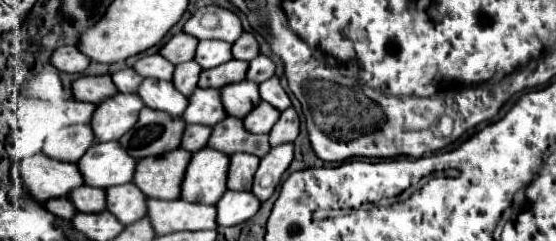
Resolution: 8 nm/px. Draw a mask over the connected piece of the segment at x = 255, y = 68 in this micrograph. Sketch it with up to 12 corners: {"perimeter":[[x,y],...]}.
{"perimeter":[[267,56],[249,62],[247,80],[261,84],[275,74]]}

